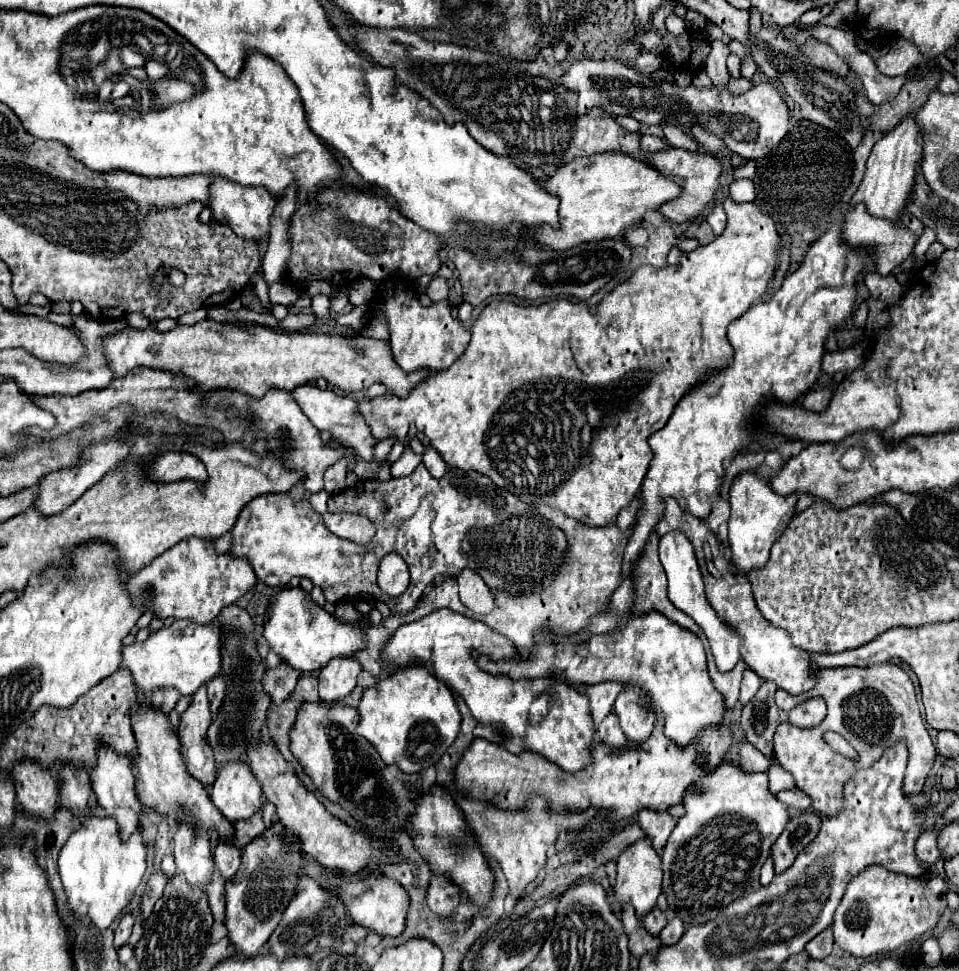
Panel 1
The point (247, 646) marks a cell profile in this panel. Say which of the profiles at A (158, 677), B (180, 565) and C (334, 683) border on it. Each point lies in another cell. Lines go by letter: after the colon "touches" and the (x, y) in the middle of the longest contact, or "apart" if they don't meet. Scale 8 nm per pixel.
A: touches (219, 645)
B: touches (222, 609)
C: apart

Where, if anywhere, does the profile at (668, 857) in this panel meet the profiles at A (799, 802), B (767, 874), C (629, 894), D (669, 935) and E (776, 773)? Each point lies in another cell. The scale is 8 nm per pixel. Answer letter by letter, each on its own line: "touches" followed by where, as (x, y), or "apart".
A: touches (781, 802)
B: touches (760, 870)
C: touches (661, 872)
D: touches (680, 919)
E: touches (768, 785)

